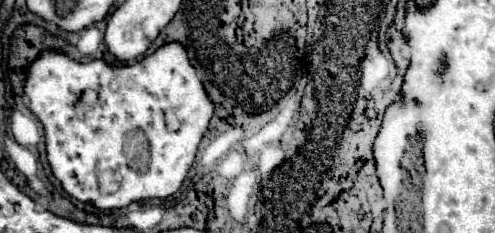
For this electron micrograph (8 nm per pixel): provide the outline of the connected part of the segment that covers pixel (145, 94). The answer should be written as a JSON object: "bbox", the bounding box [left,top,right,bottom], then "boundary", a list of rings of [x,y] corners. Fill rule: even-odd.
{"bbox":[25,42,213,210],"boundary":[[[171,42],[171,44],[161,46],[155,54],[145,56],[145,60],[139,60],[139,62],[129,64],[129,66],[117,66],[117,68],[107,66],[103,60],[75,60],[75,58],[69,58],[69,56],[57,52],[57,50],[41,52],[39,58],[37,58],[37,60],[29,66],[29,70],[27,70],[25,96],[27,96],[27,100],[29,100],[31,112],[33,112],[33,114],[41,120],[41,124],[45,126],[47,160],[49,160],[49,164],[51,164],[53,176],[61,182],[63,190],[65,190],[69,196],[77,198],[79,202],[93,204],[93,206],[99,208],[99,210],[127,208],[131,202],[149,200],[149,198],[159,198],[159,200],[163,200],[163,198],[173,196],[173,194],[181,188],[181,184],[183,184],[183,180],[185,180],[185,176],[187,176],[187,172],[189,172],[189,168],[191,168],[191,164],[193,164],[193,160],[195,160],[197,146],[199,146],[199,142],[201,142],[201,138],[203,138],[203,134],[205,134],[205,130],[207,130],[207,124],[209,124],[209,120],[211,120],[211,116],[213,116],[213,102],[211,102],[209,96],[205,94],[205,88],[201,86],[201,80],[199,80],[195,68],[191,66],[185,48],[183,48],[181,44],[177,44],[177,42]],[[87,92],[95,92],[95,94],[97,94],[97,102],[95,102],[87,112],[79,114],[79,112],[77,112],[77,102],[79,102]]]}

